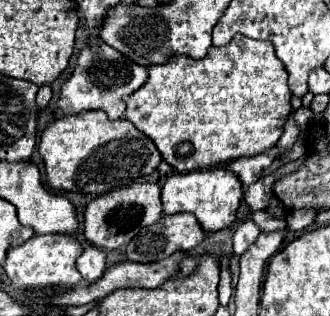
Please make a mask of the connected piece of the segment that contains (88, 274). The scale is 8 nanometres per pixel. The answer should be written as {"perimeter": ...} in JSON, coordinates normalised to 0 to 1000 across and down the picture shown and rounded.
{"perimeter":[[[291,778],[255,785],[255,797],[230,823],[230,848],[267,899],[291,892],[321,854],[321,797],[309,785],[291,785]]]}

